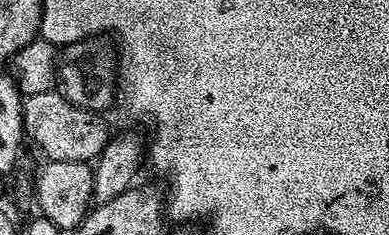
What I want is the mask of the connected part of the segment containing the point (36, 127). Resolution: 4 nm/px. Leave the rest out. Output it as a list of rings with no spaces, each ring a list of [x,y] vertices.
[[[56,89],[30,94],[25,103],[25,133],[28,141],[34,142],[51,162],[92,163],[109,142],[111,130],[105,127],[101,118],[96,118],[84,106],[76,106]]]

